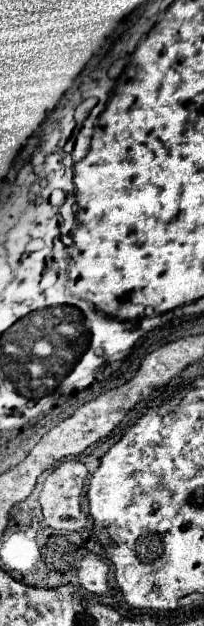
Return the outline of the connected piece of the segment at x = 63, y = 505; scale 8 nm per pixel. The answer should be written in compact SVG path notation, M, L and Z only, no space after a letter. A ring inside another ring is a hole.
M69 460L59 464L45 480L39 494L43 518L57 530L81 530L87 524L85 512L81 512L81 494L85 490L87 468Z

